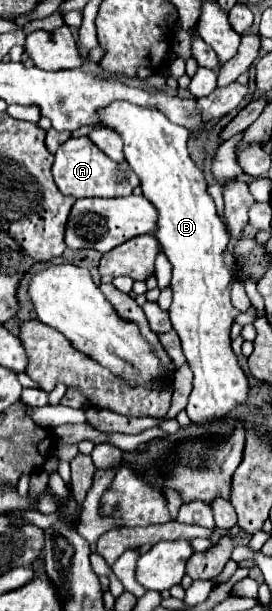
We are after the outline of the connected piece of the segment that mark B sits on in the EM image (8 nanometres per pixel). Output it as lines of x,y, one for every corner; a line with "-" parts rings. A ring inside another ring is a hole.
126,101
106,107
102,121
122,135
124,157
140,177
144,197
158,209
158,229
154,235
172,263
170,289
174,299
168,313
194,373
194,389
188,397
186,413
198,425
212,419
222,421
234,407
248,401
248,377
230,345
230,327
238,315
238,309
230,303
232,275
222,257
230,245
230,235
216,215
214,201
206,191
204,173
188,157
188,131
184,127
170,123
160,111

